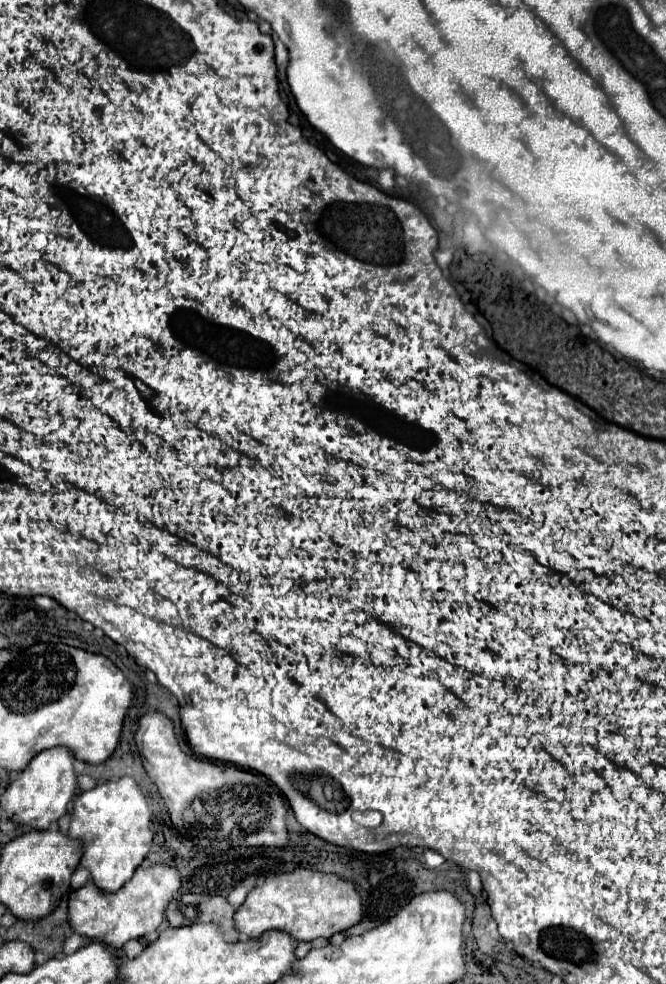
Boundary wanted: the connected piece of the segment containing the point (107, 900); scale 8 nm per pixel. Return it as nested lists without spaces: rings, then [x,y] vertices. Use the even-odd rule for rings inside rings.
[[[151,865],[137,869],[135,875],[117,891],[101,893],[93,881],[69,895],[69,925],[73,933],[105,943],[109,947],[123,947],[129,939],[139,939],[153,933],[165,921],[165,907],[181,887],[181,875],[171,865]]]

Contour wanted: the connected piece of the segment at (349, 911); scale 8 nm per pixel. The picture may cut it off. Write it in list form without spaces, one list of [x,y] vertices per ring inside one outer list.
[[[295,869],[293,873],[271,875],[265,885],[251,889],[245,903],[235,911],[235,929],[249,939],[257,939],[261,933],[277,929],[289,933],[295,941],[315,941],[319,937],[329,939],[357,925],[361,917],[361,897],[351,883],[345,883],[337,875]]]

